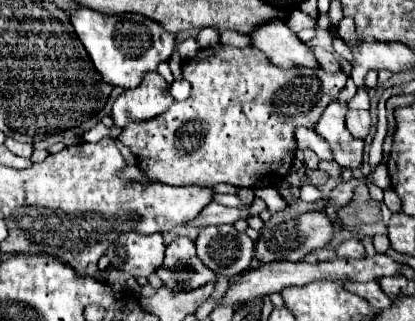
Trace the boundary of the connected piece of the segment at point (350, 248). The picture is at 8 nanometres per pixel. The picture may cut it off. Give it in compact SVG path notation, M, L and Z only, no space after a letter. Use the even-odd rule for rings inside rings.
M352 238L352 240L346 240L342 244L336 246L336 256L338 258L364 258L364 246L360 240Z

